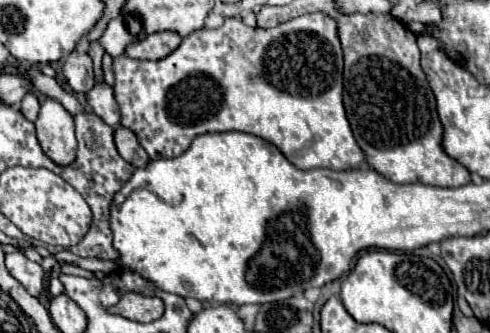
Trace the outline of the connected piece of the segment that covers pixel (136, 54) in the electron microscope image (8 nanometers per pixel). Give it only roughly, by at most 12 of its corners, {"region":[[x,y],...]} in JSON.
{"region":[[157,32],[129,44],[127,56],[161,60],[181,44],[177,32]]}

